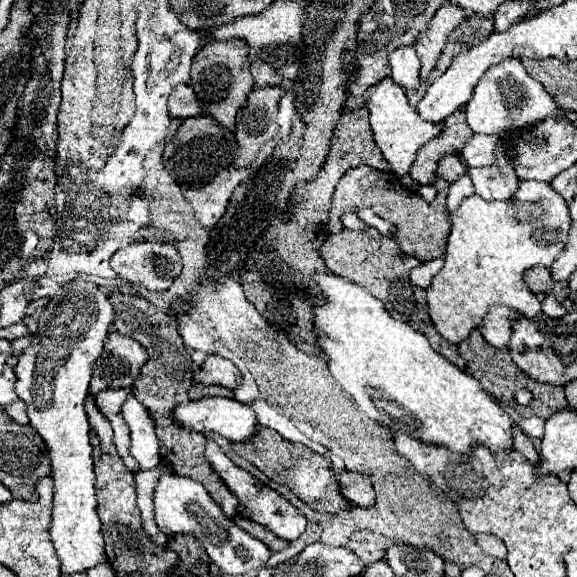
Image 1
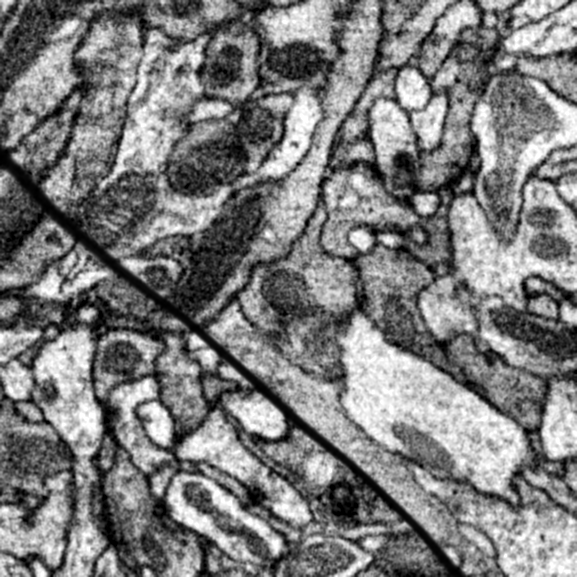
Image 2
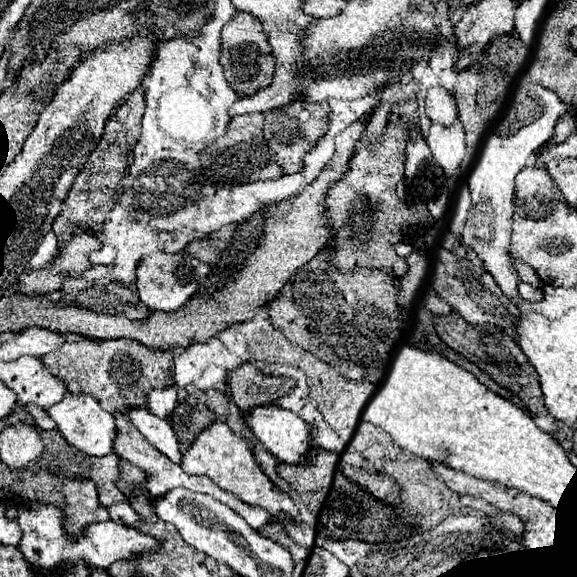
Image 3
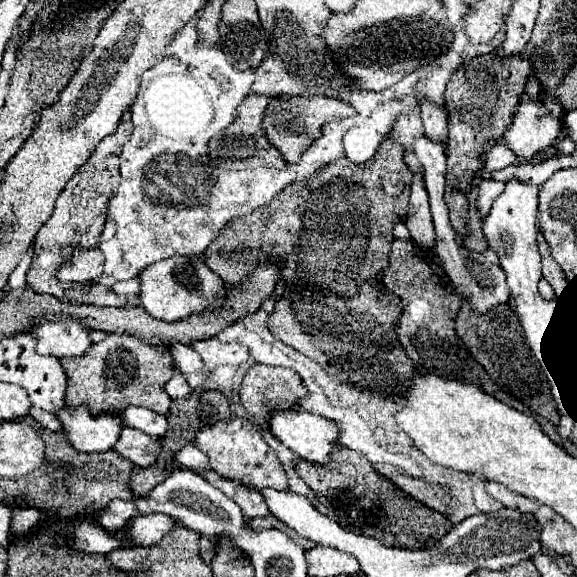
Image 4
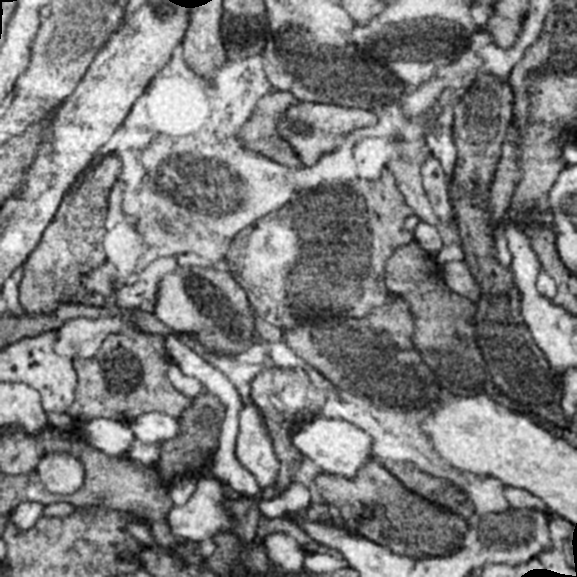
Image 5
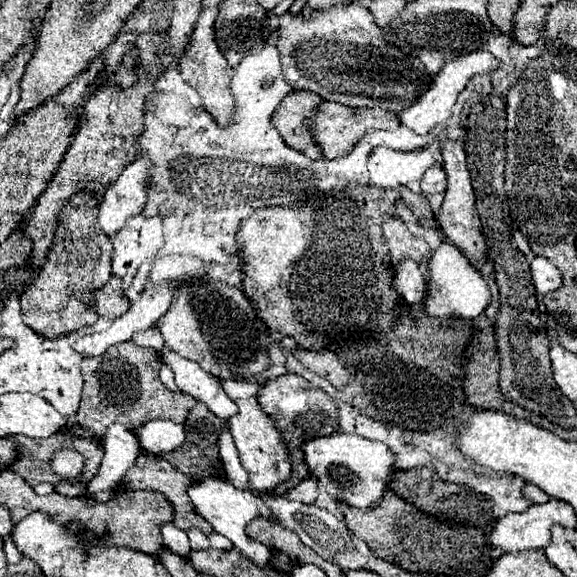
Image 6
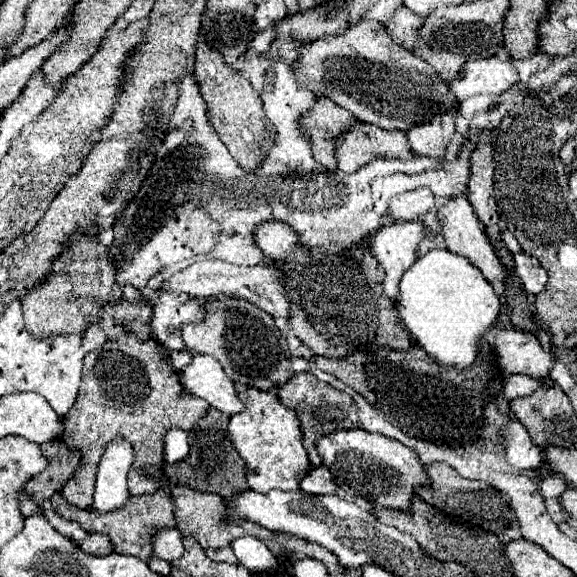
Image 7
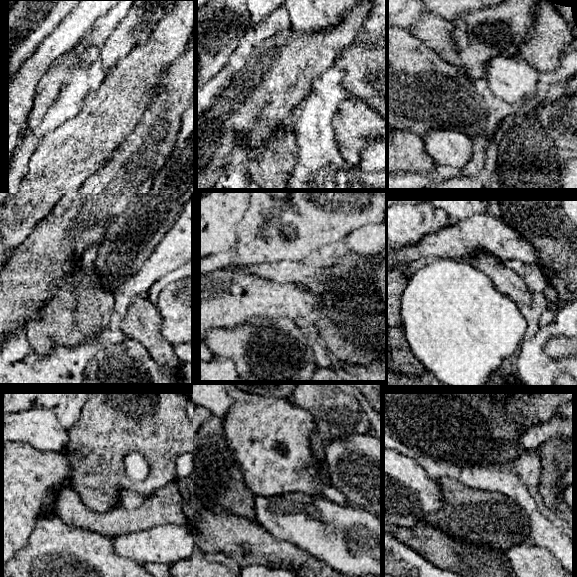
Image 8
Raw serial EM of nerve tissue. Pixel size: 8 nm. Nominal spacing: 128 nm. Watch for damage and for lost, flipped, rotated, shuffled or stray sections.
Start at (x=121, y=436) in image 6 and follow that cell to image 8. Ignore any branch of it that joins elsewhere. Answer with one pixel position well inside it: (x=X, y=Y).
(x=130, y=501)

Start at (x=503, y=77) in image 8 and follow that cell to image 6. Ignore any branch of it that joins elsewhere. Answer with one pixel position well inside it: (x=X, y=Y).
(x=435, y=107)

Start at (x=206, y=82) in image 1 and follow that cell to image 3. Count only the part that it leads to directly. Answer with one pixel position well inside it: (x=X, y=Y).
(x=247, y=60)

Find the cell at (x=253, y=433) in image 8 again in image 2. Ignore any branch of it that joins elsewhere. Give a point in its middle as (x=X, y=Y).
(x=216, y=442)

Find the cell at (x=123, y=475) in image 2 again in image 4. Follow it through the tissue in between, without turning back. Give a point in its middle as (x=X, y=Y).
(x=174, y=567)

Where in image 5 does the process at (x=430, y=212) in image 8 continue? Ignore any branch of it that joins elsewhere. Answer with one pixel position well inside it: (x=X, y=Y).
(x=435, y=182)

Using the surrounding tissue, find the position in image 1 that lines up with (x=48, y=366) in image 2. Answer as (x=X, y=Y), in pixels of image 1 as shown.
(x=41, y=373)

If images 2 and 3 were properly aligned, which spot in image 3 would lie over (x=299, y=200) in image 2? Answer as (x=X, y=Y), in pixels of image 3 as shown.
(x=325, y=200)

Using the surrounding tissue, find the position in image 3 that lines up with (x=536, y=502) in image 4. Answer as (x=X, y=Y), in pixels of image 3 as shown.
(x=530, y=491)

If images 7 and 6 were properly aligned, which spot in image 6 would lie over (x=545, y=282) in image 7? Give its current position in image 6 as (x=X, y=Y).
(x=551, y=279)

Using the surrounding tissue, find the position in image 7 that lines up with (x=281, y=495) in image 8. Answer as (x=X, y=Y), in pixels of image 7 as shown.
(x=286, y=495)

